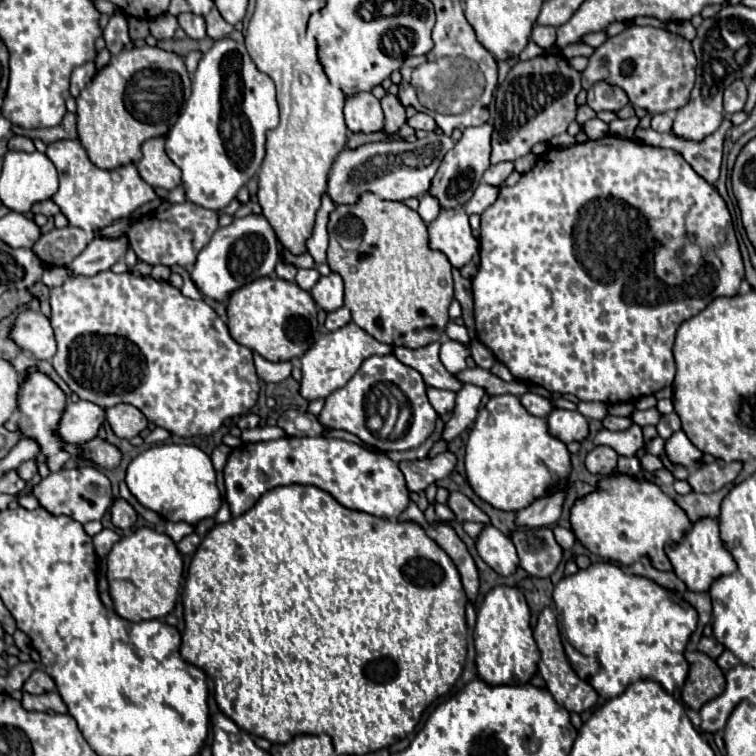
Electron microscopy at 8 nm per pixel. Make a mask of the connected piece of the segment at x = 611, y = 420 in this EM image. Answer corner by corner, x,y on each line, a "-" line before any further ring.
606,415
602,419
602,425
608,429
608,431
622,431
622,429
628,429
632,425
632,419
630,417
614,417
614,415

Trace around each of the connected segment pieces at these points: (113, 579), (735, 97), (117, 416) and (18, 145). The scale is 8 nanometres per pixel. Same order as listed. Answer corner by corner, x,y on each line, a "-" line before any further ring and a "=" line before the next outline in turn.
150,527
136,529
128,537
122,537
108,555
108,585
114,601
114,609
122,619
146,621
166,617
178,599
180,579
184,573
184,561
176,543
=
734,81
724,91
724,111
728,115
734,115
744,109
744,103
746,103
746,85
742,81
=
120,403
106,409
106,421
120,439
132,439
148,425
146,417
128,403
=
12,137
8,141
8,149
10,151
28,151
28,153
32,153
34,151
34,143
28,137

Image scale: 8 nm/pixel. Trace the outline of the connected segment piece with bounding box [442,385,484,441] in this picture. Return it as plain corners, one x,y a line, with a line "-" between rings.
464,385
458,391
456,407
452,411
450,421
444,425
444,433
442,433
446,441
452,441
456,435
460,435
464,429
468,429
476,421
482,395
484,395
484,389
476,385

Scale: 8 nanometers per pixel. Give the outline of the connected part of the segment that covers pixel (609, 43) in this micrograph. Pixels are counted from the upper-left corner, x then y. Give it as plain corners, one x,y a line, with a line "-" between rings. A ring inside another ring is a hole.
628,27
616,37
608,37
588,61
582,73
582,87
588,89
598,81
606,81
624,89
634,107
642,107
648,113
678,111
688,103
688,95
694,87
697,59
691,43
682,36
656,27

